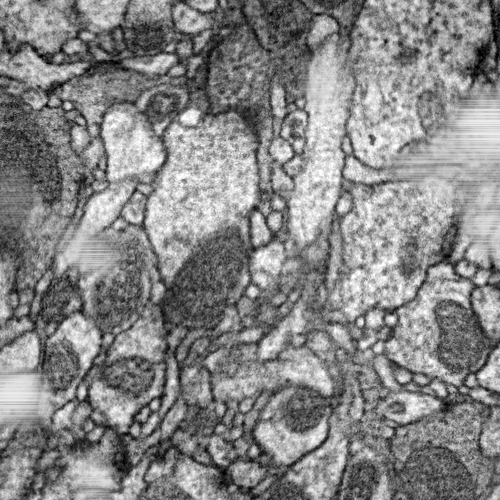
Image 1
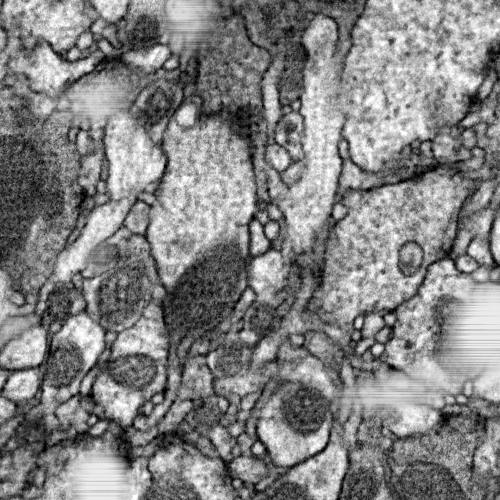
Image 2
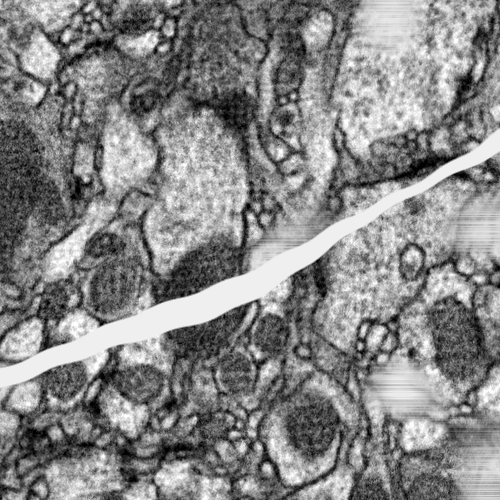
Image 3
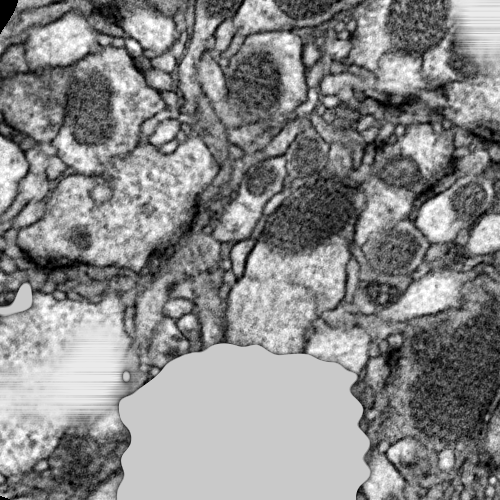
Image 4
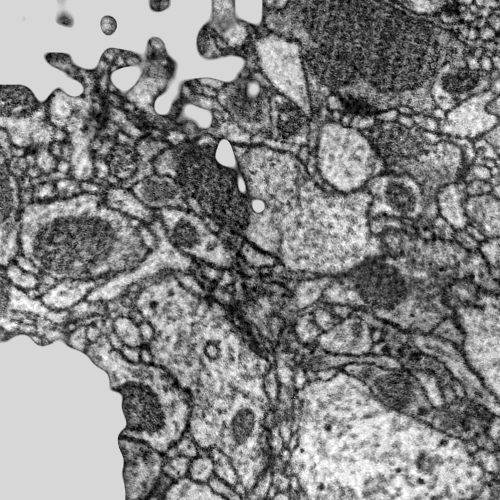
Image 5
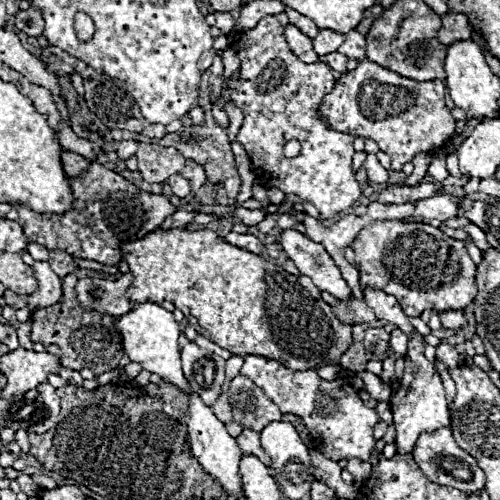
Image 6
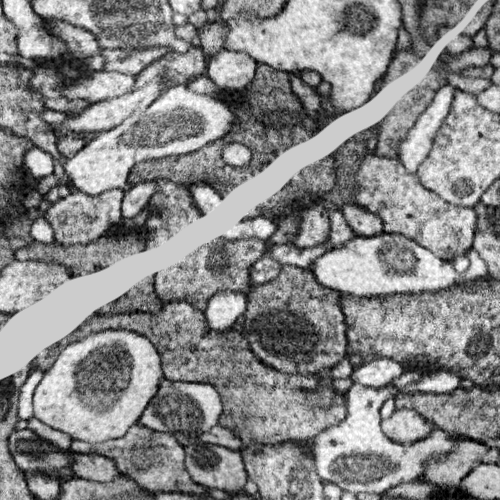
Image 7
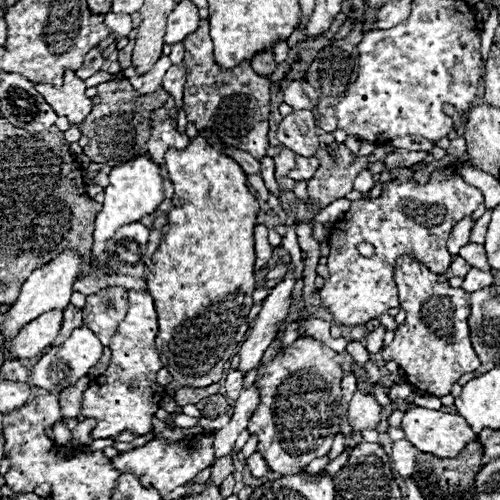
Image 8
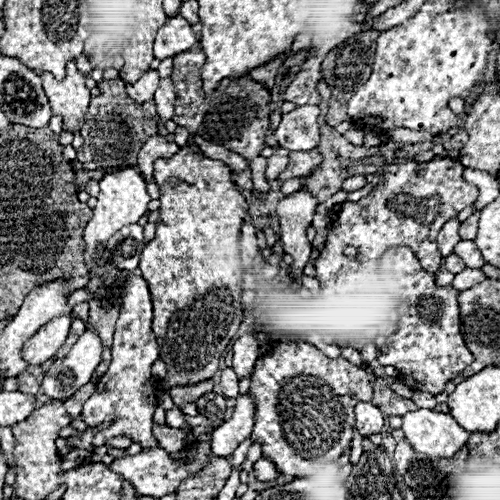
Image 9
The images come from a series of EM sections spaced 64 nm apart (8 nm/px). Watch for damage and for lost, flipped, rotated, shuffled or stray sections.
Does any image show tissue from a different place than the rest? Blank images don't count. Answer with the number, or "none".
7

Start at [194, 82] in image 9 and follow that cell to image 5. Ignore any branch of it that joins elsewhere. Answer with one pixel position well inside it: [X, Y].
[406, 290]

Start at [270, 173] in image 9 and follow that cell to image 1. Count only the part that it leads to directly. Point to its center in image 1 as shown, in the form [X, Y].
[281, 152]

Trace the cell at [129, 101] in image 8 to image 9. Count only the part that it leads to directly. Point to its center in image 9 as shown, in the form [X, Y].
[114, 128]

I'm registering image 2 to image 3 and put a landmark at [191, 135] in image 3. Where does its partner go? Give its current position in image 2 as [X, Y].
[197, 148]

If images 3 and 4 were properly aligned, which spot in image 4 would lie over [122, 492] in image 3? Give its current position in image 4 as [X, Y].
[453, 78]

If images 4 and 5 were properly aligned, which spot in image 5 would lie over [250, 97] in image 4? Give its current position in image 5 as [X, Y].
[91, 250]

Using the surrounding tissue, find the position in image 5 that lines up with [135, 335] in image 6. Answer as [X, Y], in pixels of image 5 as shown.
[355, 156]

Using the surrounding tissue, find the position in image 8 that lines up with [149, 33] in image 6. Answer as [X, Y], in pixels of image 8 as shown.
[416, 78]

